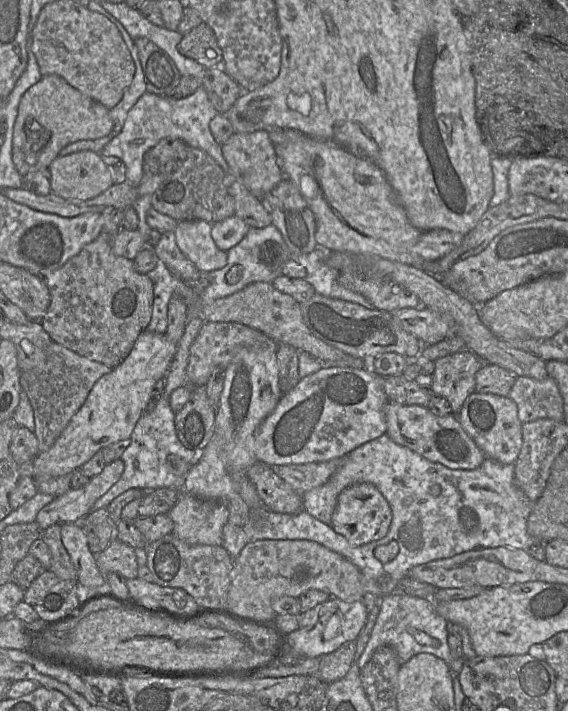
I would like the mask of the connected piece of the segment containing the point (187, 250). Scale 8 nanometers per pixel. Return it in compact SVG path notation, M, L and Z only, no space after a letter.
M187 220L178 222L174 230L177 246L201 273L227 264L227 251L218 249L211 228L212 224L204 220Z

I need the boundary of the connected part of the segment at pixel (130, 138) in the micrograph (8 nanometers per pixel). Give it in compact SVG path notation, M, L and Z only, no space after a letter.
M200 85L193 94L181 99L145 92L128 111L119 134L104 146L100 154L115 156L124 163L124 182L139 183L144 175L142 168L144 153L163 138L178 138L190 147L207 152L228 177L229 167L223 156L222 146L215 141L209 127L210 121L217 113L203 85Z

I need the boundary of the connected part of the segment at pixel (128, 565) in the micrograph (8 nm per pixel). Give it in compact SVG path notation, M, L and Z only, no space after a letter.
M114 539L107 548L96 555L98 568L103 576L109 573L119 573L126 579L138 577L138 563L135 548Z

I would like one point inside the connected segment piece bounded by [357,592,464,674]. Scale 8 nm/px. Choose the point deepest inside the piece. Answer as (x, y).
(397, 612)

